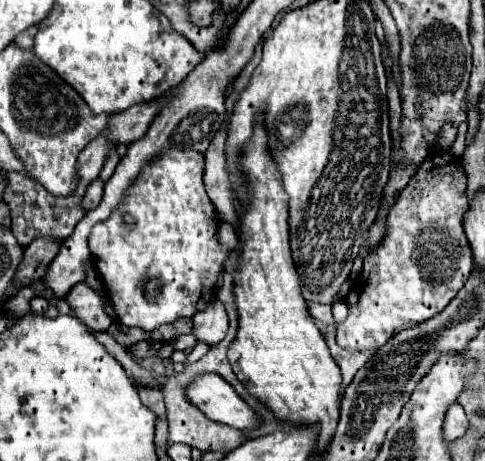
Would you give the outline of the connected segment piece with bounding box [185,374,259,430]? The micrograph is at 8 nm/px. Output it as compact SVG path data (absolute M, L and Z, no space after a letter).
M199 374L185 388L185 398L213 422L221 422L239 430L259 426L255 412L219 374Z

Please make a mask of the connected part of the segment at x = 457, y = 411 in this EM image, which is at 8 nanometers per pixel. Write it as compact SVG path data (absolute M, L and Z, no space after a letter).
M451 404L445 412L445 424L443 424L443 438L447 442L453 442L465 434L469 428L469 420L465 416L465 410L461 404Z

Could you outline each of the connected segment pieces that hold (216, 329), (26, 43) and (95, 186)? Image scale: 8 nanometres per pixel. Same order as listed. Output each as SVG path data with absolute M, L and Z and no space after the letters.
M215 300L205 310L197 312L193 316L193 332L191 334L197 338L197 342L215 346L225 338L227 326L229 326L229 320L227 320L225 308L219 300Z
M37 26L33 28L27 28L25 32L21 32L17 38L15 38L15 44L21 46L21 48L33 48L33 38L37 34Z
M97 178L97 180L93 180L93 184L87 186L85 196L83 196L83 200L81 200L81 206L83 206L85 210L93 210L93 208L99 206L101 198L103 198L103 182Z

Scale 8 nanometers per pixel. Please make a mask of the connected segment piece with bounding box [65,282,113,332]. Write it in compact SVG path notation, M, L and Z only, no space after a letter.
M79 282L73 286L73 290L65 298L73 310L73 314L93 332L107 332L111 326L111 318L105 314L101 306L101 294L95 290L89 290L85 282Z

